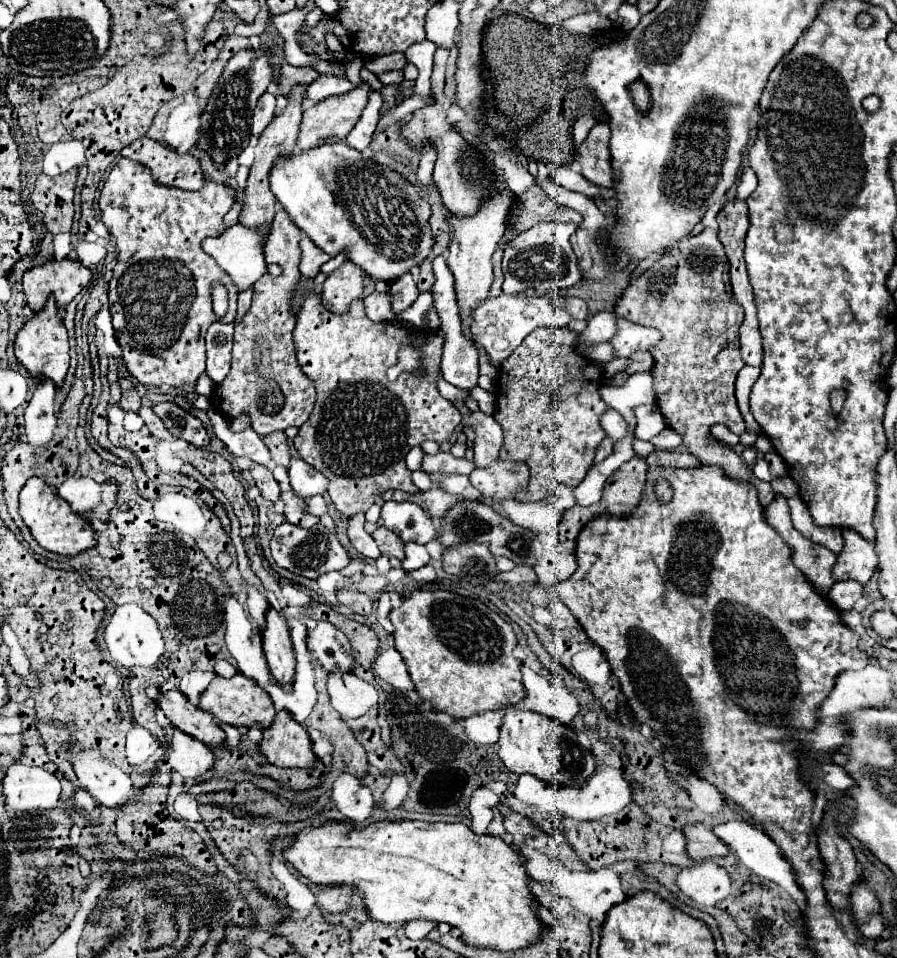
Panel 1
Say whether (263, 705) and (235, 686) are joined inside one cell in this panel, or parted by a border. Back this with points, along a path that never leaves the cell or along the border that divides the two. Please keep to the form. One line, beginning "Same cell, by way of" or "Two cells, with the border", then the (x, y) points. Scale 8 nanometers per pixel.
Same cell, by way of (255, 705)

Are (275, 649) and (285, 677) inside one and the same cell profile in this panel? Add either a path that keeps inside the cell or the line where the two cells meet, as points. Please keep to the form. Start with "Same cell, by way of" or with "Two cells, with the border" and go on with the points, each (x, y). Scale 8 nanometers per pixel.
Same cell, by way of (283, 655), (287, 676)

